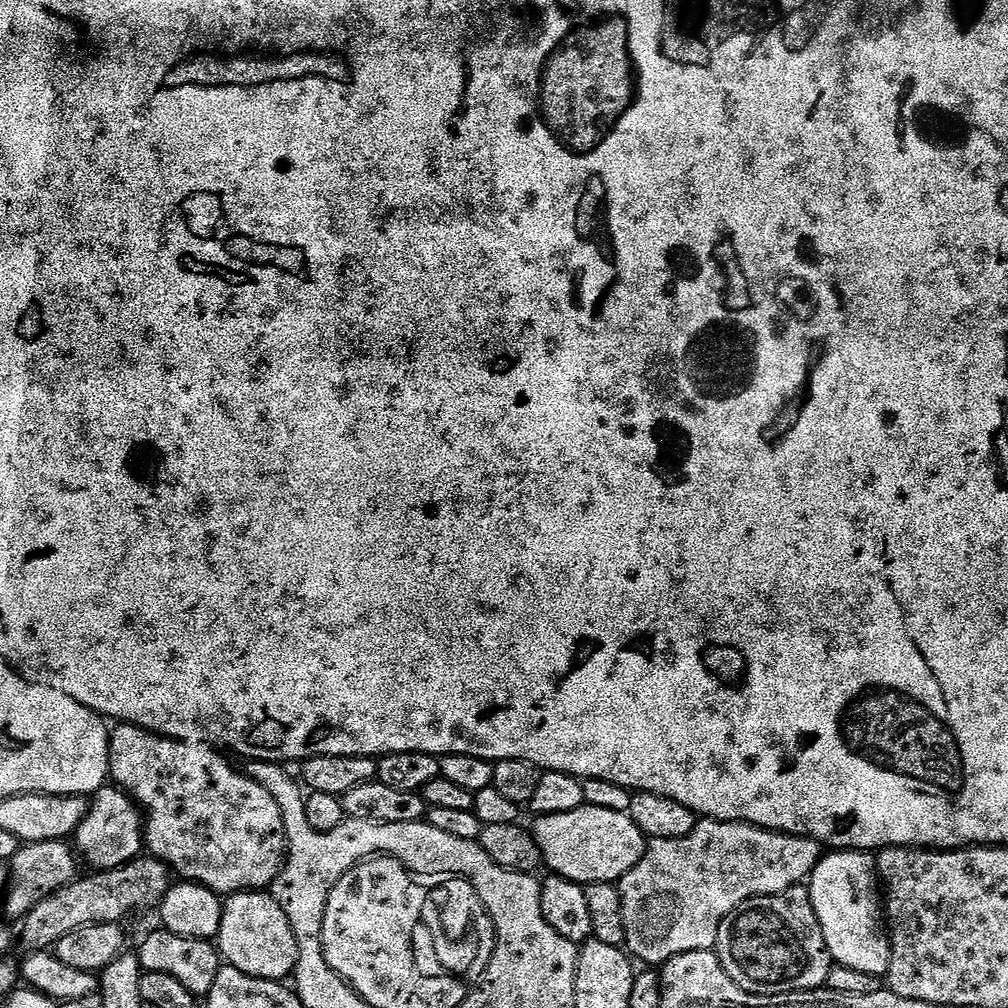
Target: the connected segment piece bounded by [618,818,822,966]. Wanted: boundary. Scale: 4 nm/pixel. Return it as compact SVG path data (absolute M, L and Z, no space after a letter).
M700 818L686 838L648 840L640 861L618 882L627 947L637 961L645 960L648 966L663 966L670 958L687 952L715 949L718 930L734 909L756 896L776 896L803 885L816 869L821 855L822 845L817 840L771 832L769 828L742 824L739 820Z

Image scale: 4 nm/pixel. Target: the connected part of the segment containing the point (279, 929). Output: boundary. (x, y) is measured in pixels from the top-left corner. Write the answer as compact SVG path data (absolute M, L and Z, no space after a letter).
M264 890L234 892L224 900L218 947L227 967L242 970L242 974L250 974L254 978L284 982L296 971L298 942L290 926L290 918L286 918L286 910L282 910L282 906L278 906L274 897Z

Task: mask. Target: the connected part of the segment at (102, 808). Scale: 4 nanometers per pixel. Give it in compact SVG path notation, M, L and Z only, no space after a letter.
M115 786L101 788L91 797L86 818L74 833L74 844L83 863L93 864L101 872L129 864L141 855L144 844L141 809L127 792Z

